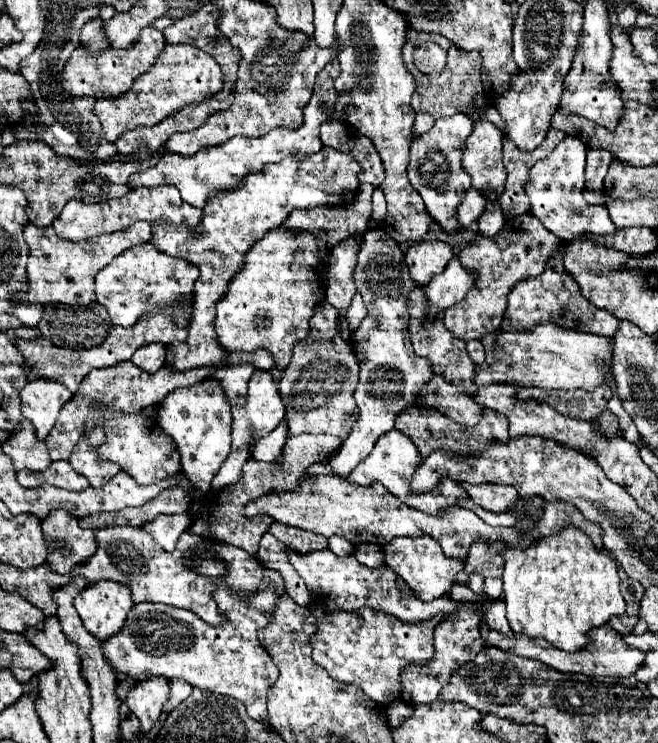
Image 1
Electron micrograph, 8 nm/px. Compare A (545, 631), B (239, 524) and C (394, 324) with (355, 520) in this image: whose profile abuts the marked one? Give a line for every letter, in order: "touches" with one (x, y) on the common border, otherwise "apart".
A: touches (554, 532)
B: touches (263, 511)
C: touches (340, 476)

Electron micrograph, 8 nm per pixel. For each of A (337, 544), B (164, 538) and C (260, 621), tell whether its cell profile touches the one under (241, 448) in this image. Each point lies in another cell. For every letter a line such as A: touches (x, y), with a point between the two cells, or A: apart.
A: apart
B: apart
C: apart

